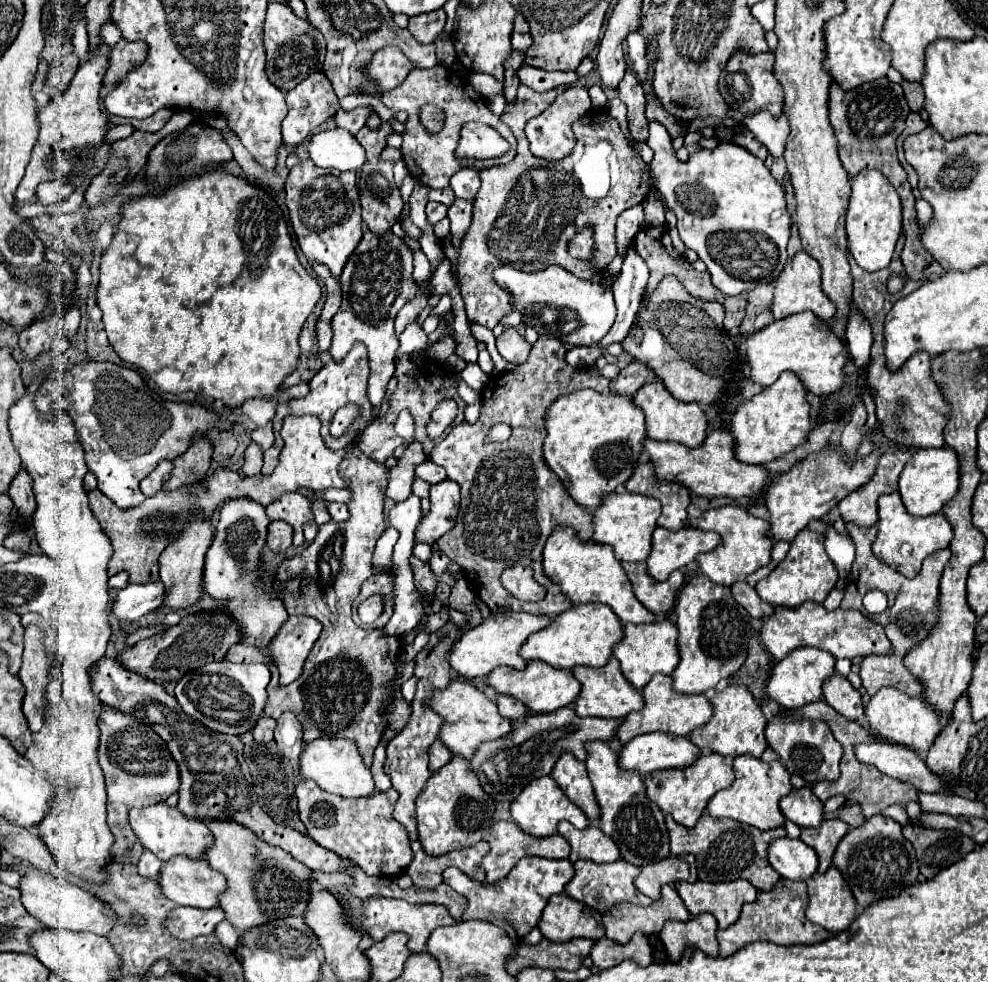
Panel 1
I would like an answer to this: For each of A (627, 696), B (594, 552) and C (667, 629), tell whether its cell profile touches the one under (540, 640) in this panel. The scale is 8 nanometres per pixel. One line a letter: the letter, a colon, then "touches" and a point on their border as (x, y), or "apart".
A: touches (592, 666)
B: touches (604, 605)
C: touches (619, 641)

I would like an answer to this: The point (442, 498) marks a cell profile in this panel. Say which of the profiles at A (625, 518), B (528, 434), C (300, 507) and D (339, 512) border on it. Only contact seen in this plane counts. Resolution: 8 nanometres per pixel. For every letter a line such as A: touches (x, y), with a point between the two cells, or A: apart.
A: apart
B: touches (458, 508)
C: apart
D: apart

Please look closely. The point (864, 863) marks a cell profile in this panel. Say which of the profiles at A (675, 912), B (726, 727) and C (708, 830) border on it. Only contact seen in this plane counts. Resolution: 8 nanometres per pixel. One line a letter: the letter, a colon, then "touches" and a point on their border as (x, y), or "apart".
A: apart
B: apart
C: apart

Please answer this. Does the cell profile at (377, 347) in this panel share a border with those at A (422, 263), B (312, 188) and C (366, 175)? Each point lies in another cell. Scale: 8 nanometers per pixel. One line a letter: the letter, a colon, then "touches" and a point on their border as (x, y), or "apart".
A: touches (412, 270)
B: touches (351, 254)
C: touches (373, 232)

